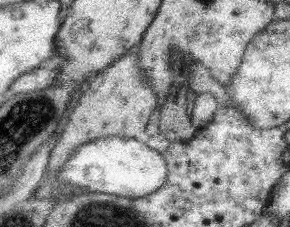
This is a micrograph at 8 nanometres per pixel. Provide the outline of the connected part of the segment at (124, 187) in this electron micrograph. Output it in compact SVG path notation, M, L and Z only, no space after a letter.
M114 136L96 139L86 143L86 145L82 145L66 163L59 179L63 183L72 183L79 191L90 193L103 192L120 197L147 198L162 188L162 185L167 181L167 174L169 174L169 169L163 153L154 147L150 147L144 137Z

